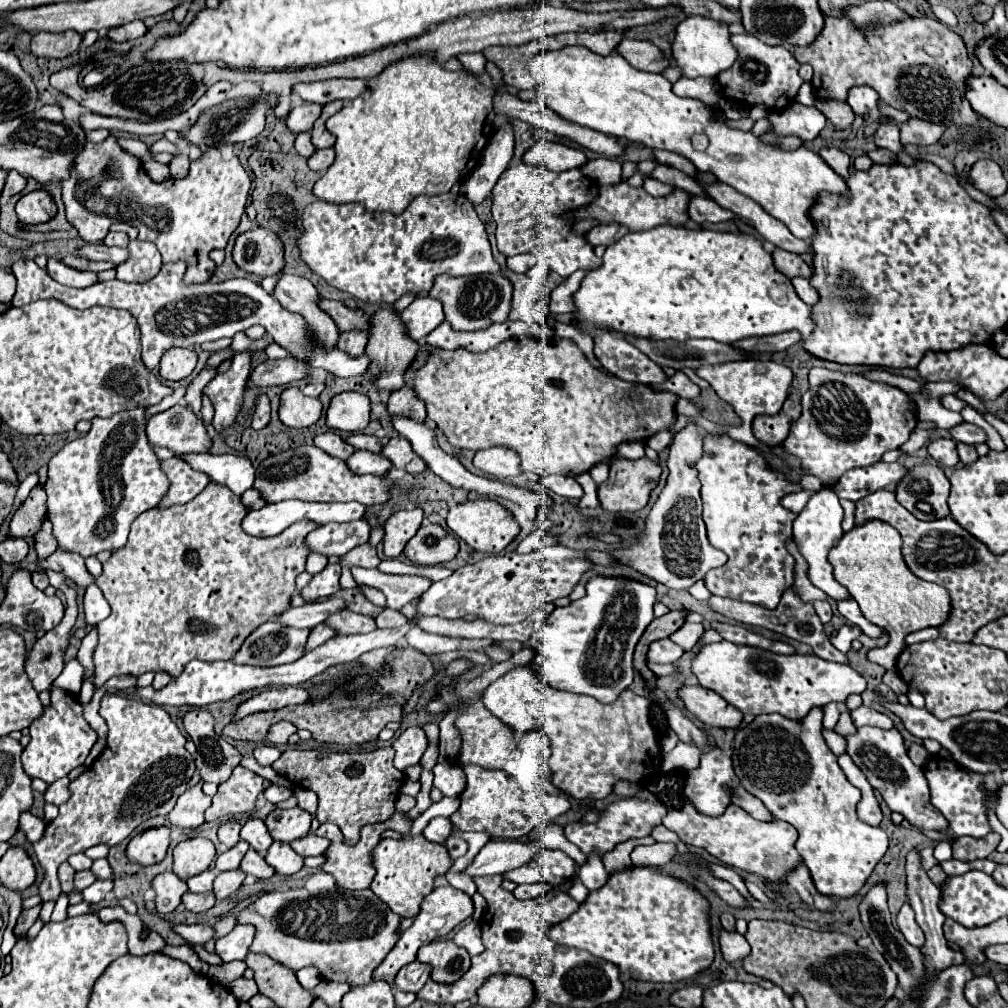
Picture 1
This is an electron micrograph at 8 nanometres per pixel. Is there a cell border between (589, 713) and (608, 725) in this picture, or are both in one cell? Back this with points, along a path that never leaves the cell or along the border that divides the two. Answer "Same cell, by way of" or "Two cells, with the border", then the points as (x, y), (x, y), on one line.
Same cell, by way of (596, 723)

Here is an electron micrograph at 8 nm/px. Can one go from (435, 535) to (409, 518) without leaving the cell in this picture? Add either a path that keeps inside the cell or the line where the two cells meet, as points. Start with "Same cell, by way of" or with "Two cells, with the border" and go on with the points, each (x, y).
Two cells, with the border (403, 554), (408, 541), (416, 535), (421, 524), (425, 522)

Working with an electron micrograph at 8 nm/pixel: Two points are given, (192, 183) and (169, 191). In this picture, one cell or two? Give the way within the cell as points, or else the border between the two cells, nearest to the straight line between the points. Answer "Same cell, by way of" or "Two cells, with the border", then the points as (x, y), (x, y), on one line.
Same cell, by way of (180, 189)

